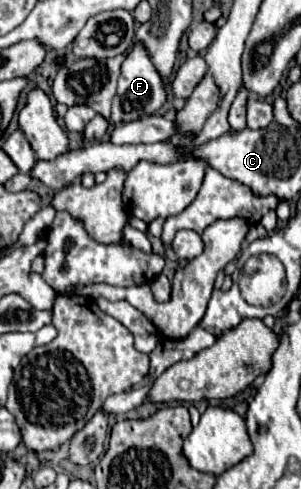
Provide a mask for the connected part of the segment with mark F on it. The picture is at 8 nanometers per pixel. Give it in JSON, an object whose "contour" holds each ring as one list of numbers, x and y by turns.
{"contour":[[135,43,131,47,131,51,127,53,123,65,121,65,117,95,113,97,113,107,111,107,109,121,113,125,137,121,137,117,157,113,165,105,165,101,167,101,167,89,165,89,165,83,163,83,159,71,155,69,155,65,151,61,151,55,149,55,147,47,143,43]]}

